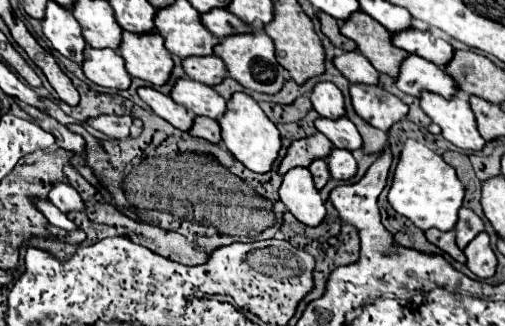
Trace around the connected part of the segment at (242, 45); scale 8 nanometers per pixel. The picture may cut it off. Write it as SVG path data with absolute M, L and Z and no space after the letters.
M264 31L240 33L234 37L234 43L218 43L214 47L214 55L218 55L226 63L228 75L246 89L260 91L260 93L276 93L286 81L286 71L276 61L274 41Z

